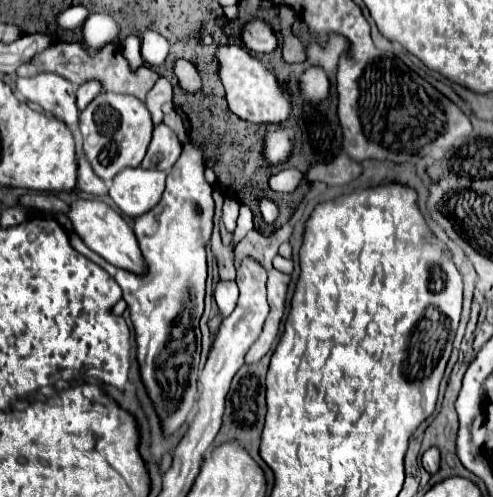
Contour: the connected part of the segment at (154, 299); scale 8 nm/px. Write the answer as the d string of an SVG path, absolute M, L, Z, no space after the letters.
M191 142L183 144L181 156L167 174L167 188L161 202L147 214L135 218L135 236L145 260L149 260L149 272L145 276L135 276L127 270L111 266L99 254L93 254L75 232L71 234L71 246L101 266L123 290L123 300L129 306L135 328L141 380L165 436L177 432L195 406L201 354L199 318L204 310L207 278L205 246L211 238L215 216L215 202L211 194L213 188L205 180L203 150Z

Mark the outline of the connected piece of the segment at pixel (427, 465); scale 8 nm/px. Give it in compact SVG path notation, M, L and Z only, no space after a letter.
M429 448L425 454L423 454L423 468L429 472L429 474L435 474L439 470L439 450L435 448Z

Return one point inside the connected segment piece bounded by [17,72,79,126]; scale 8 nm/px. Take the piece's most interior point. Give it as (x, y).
(55, 95)

